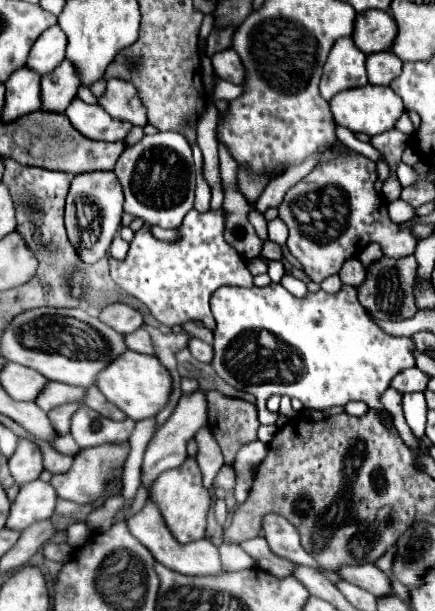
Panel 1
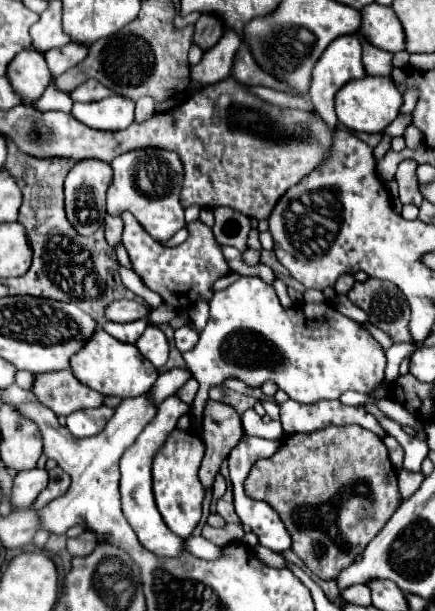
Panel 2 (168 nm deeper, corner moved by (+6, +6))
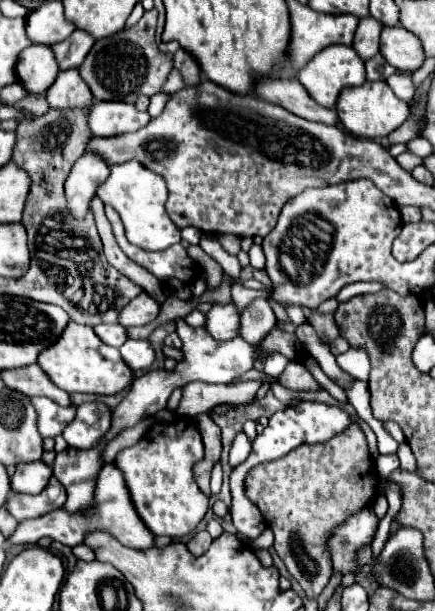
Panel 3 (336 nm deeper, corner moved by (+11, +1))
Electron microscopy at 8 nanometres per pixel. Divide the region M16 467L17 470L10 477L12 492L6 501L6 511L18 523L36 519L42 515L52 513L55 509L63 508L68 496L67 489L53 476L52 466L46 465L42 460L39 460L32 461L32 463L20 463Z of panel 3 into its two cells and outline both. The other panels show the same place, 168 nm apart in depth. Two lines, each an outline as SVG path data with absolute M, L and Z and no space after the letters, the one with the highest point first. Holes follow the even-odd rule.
M42 460L20 463L16 467L17 470L10 477L11 490L15 493L38 495L53 476L52 466L46 465Z
M51 476L47 486L38 495L11 492L6 501L6 511L18 523L22 523L63 508L67 496L64 485L55 476Z

